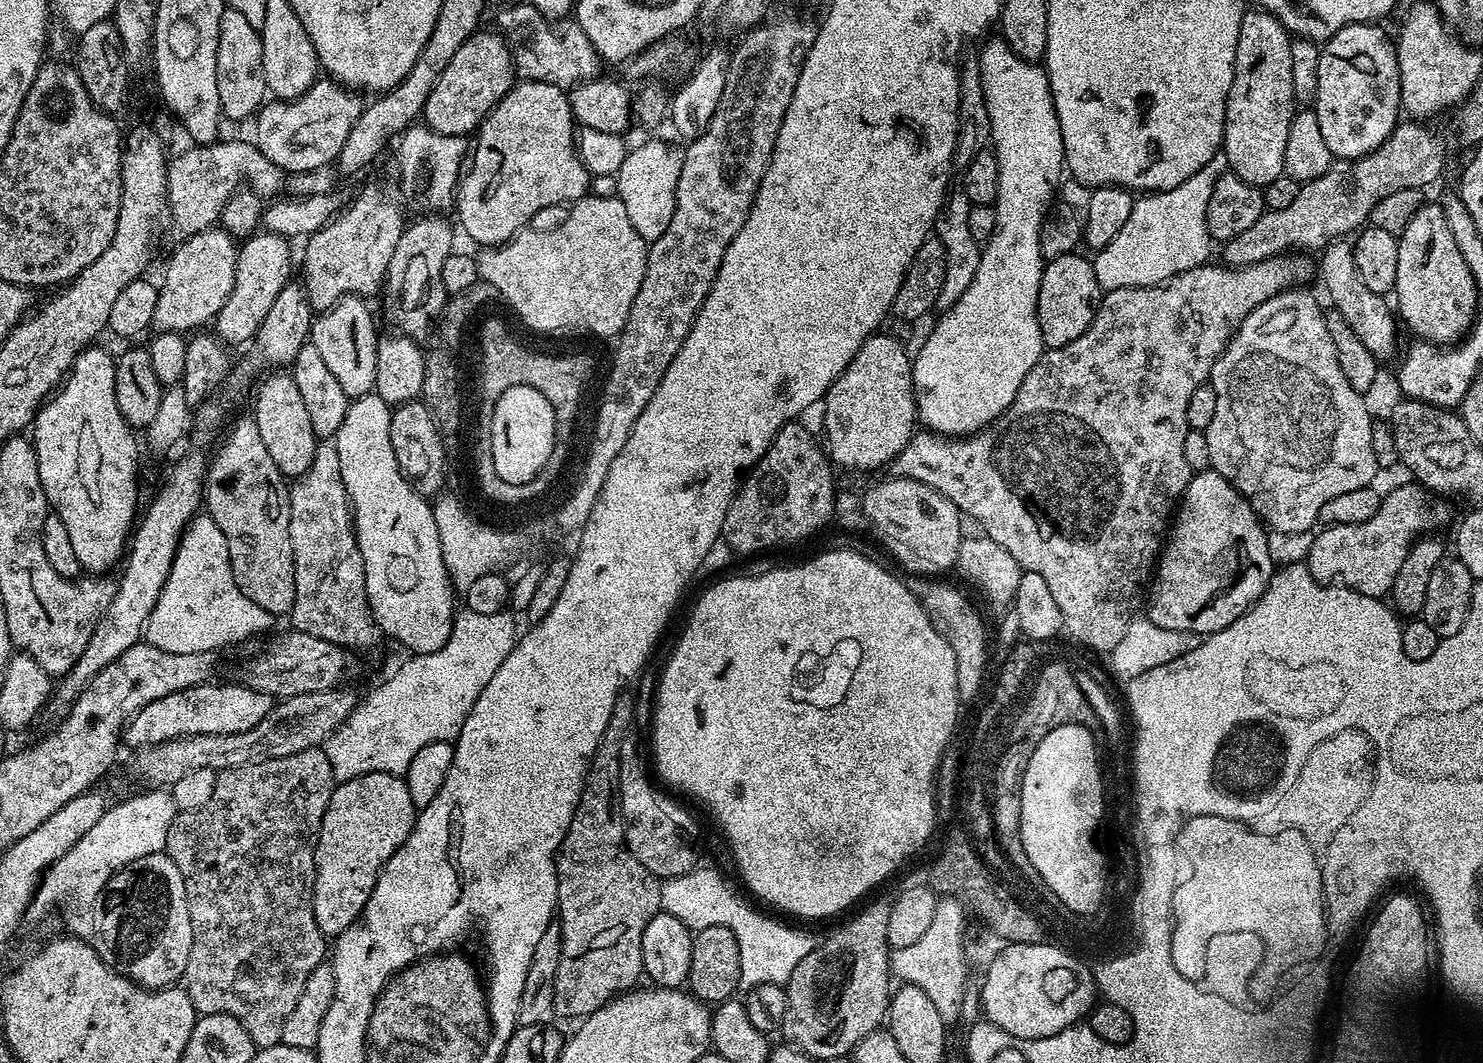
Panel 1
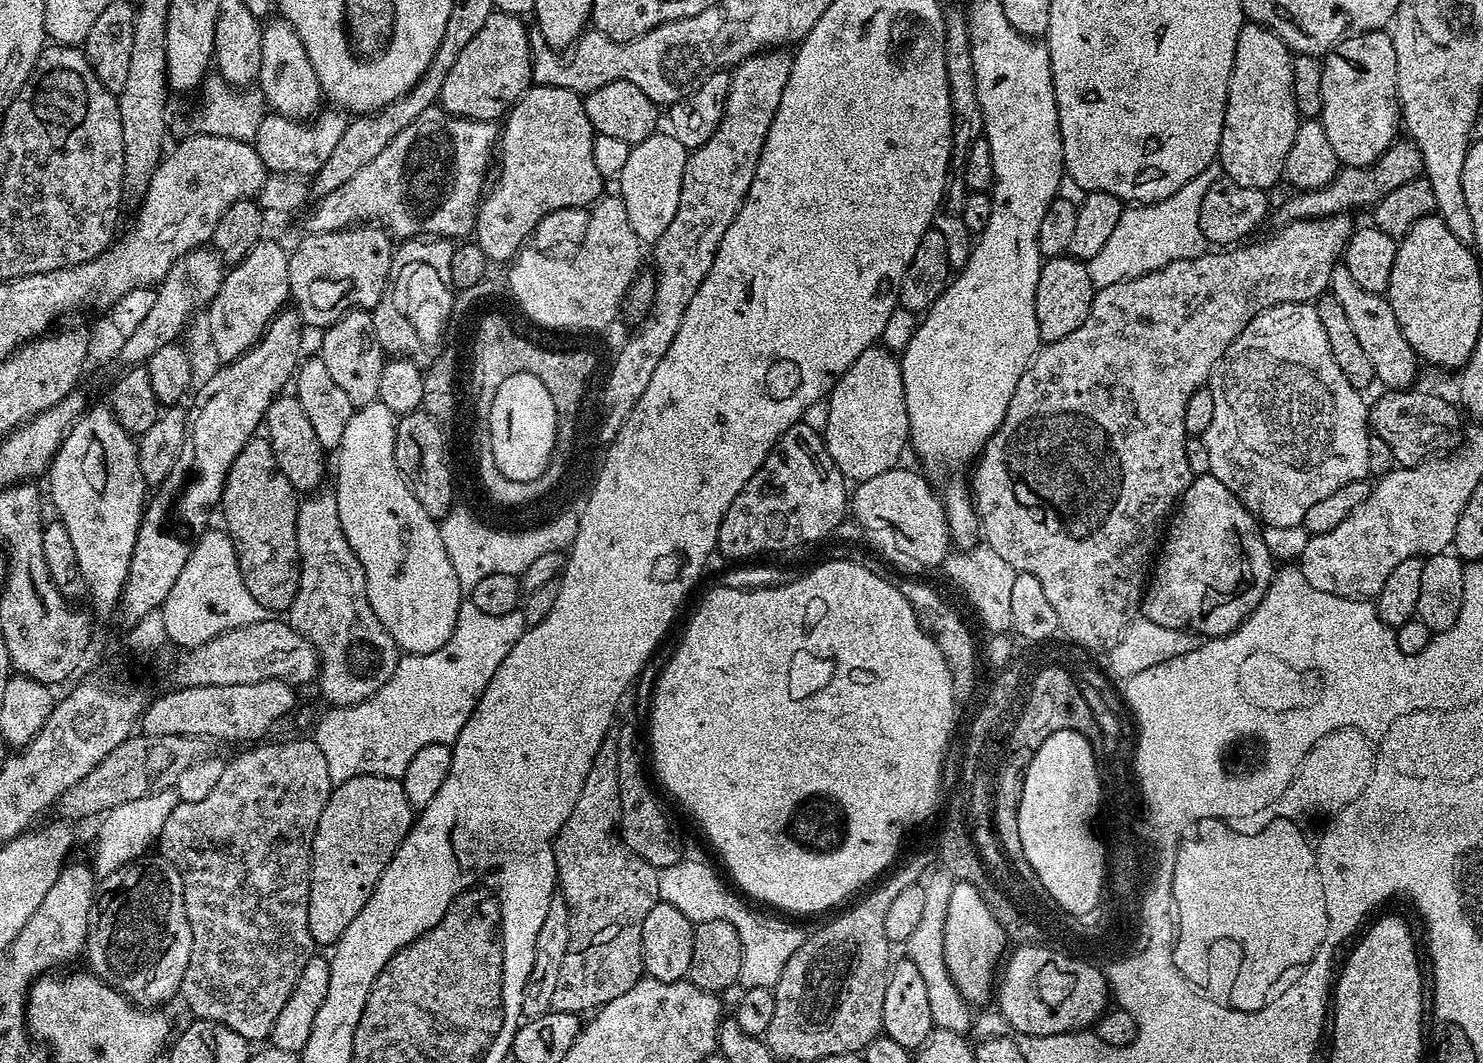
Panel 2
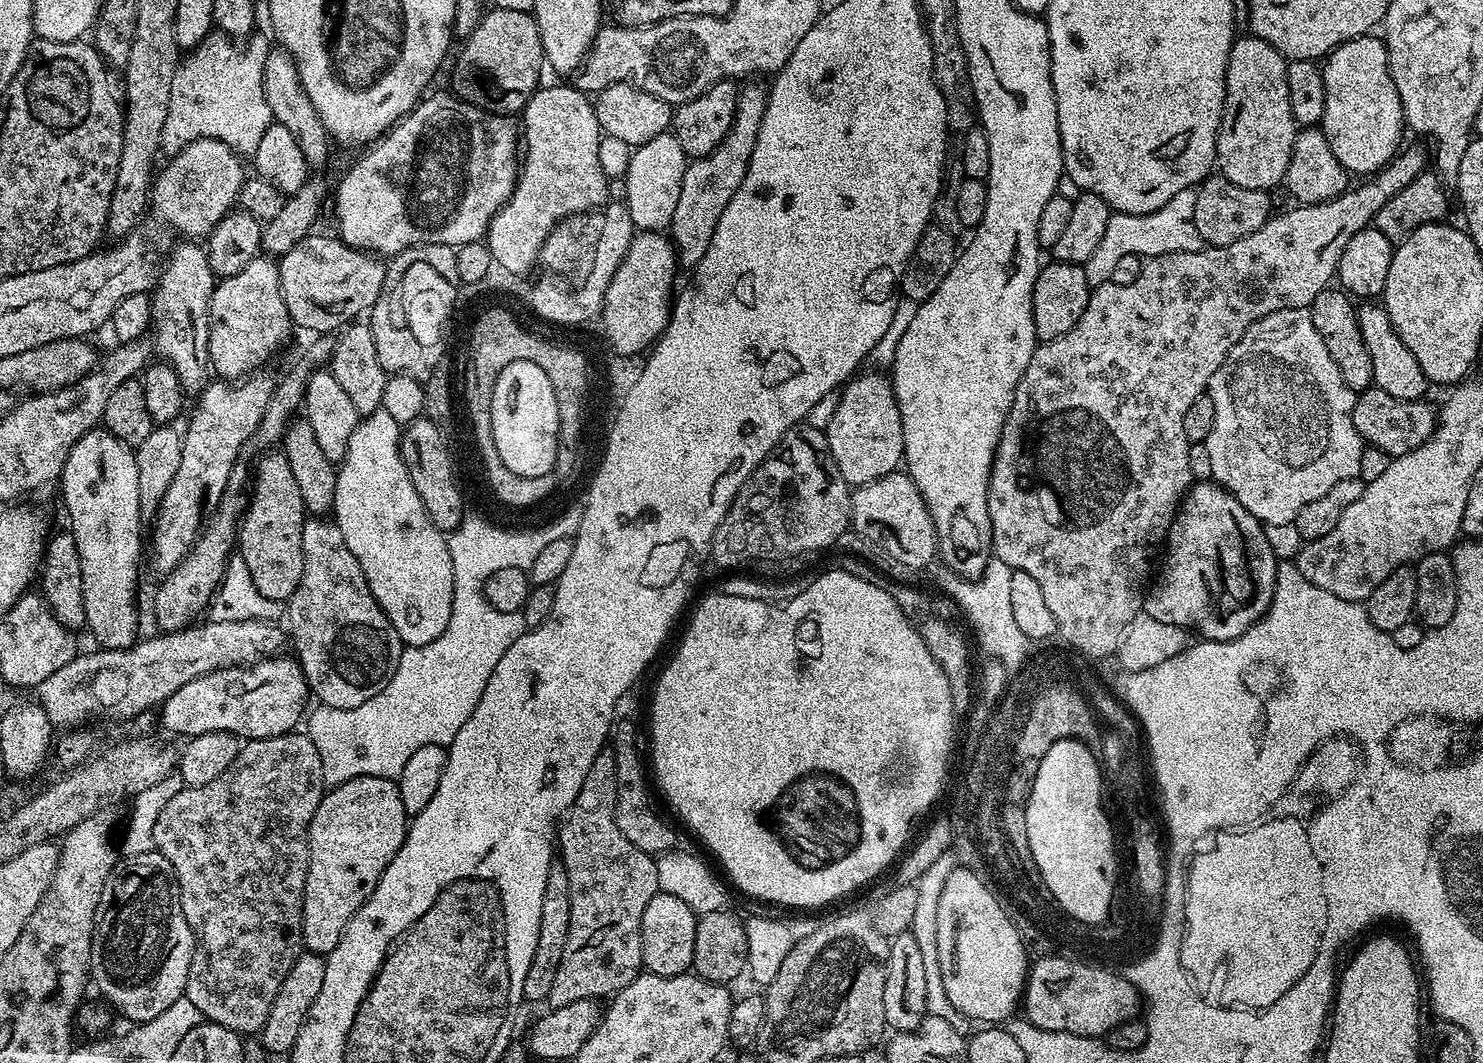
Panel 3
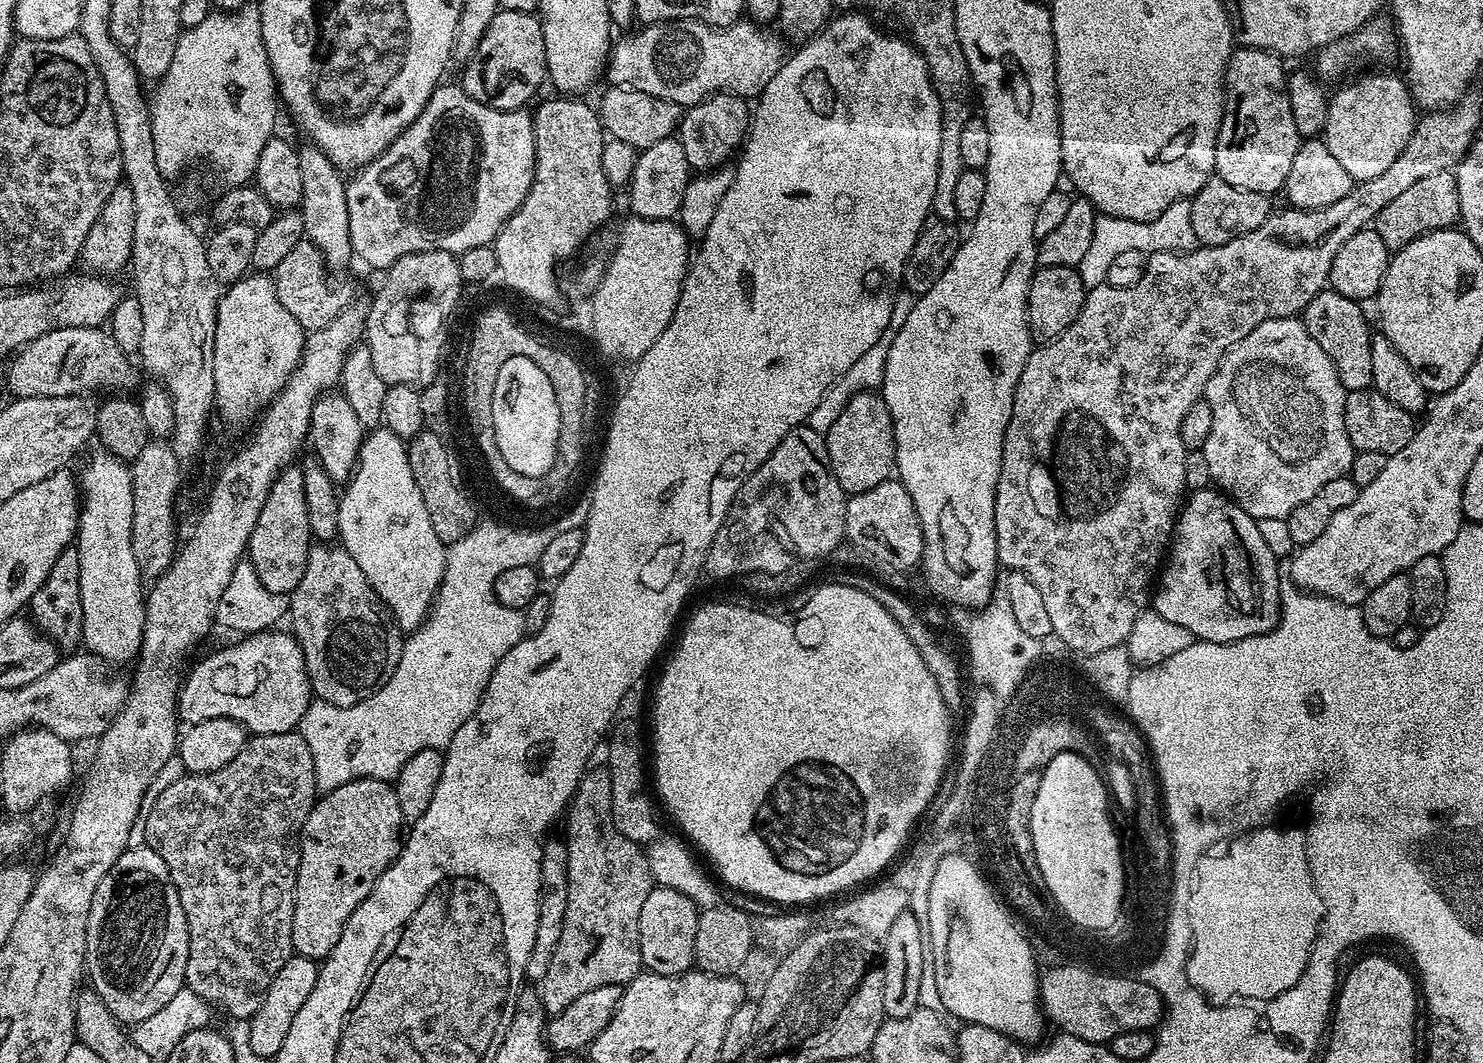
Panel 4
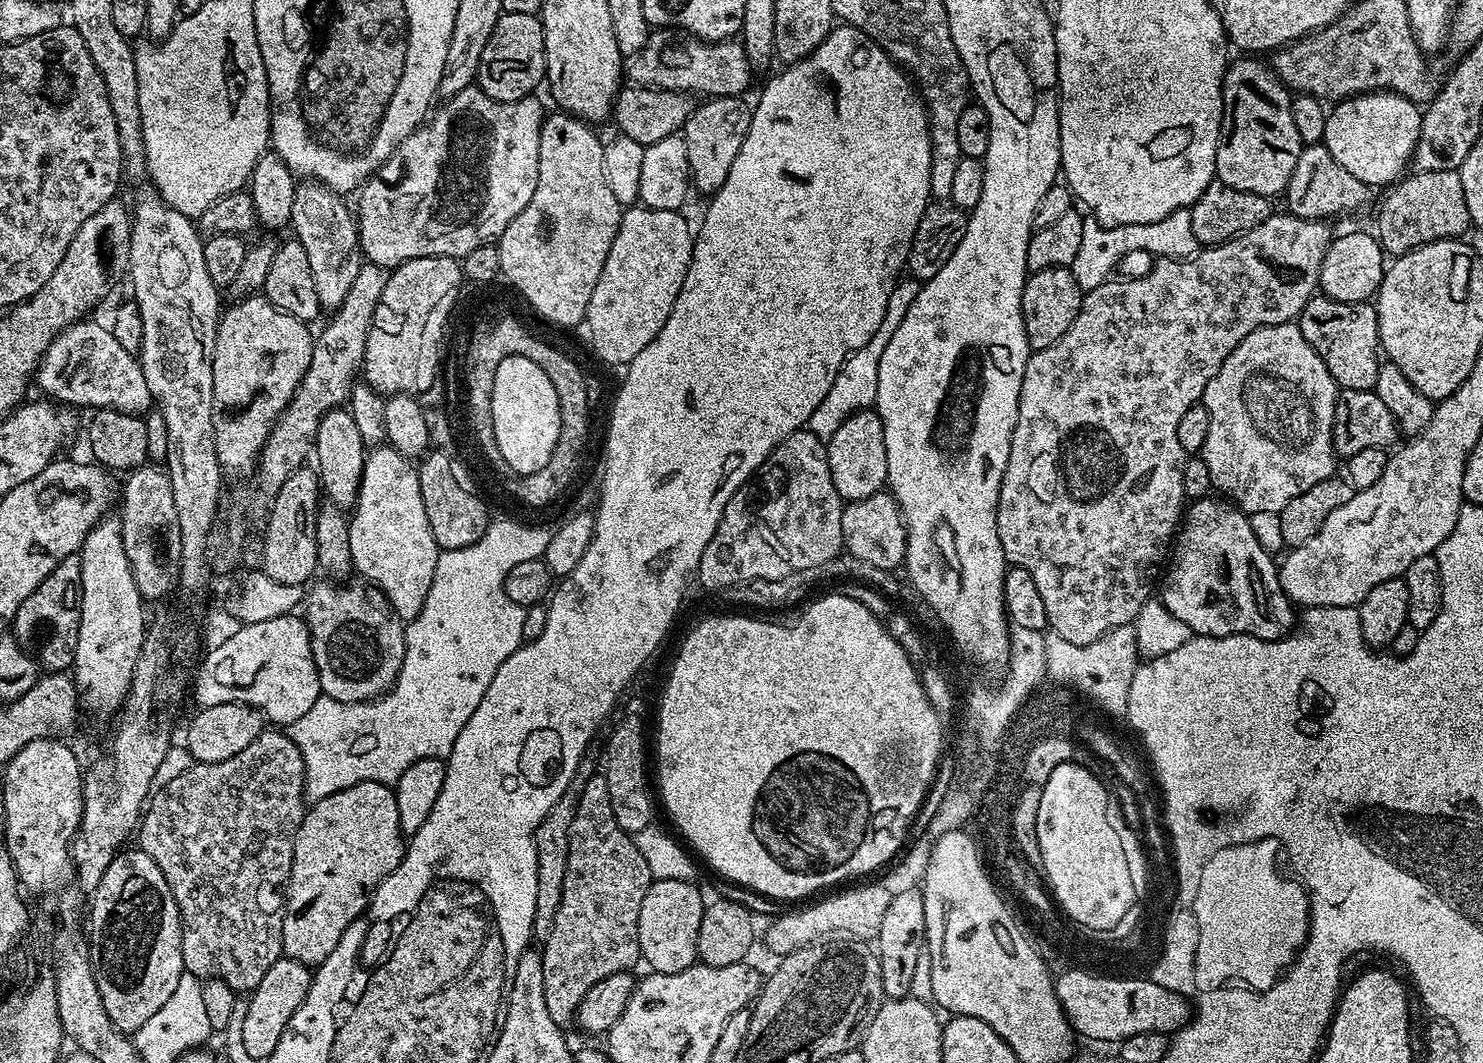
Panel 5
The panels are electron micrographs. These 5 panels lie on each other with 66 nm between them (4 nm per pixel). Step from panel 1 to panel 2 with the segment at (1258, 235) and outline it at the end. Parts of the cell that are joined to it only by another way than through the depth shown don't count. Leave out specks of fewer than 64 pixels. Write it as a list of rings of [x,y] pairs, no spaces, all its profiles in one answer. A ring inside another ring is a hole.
[[[1408,138],[1397,139],[1381,154],[1375,162],[1366,166],[1341,167],[1330,183],[1309,192],[1297,191],[1286,206],[1275,209],[1276,224],[1283,226],[1291,220],[1321,220],[1324,216],[1339,216],[1351,213],[1351,208],[1371,209],[1390,190],[1402,186],[1406,182],[1417,179],[1423,173],[1424,163],[1415,143]]]

